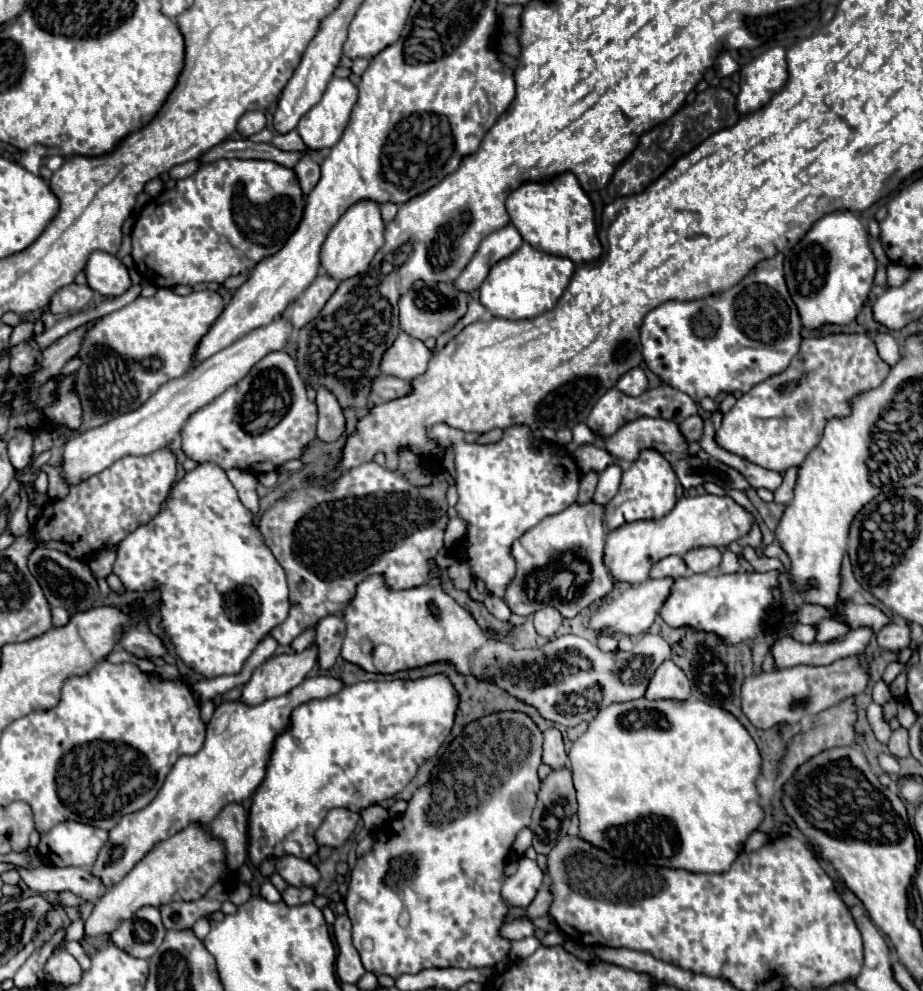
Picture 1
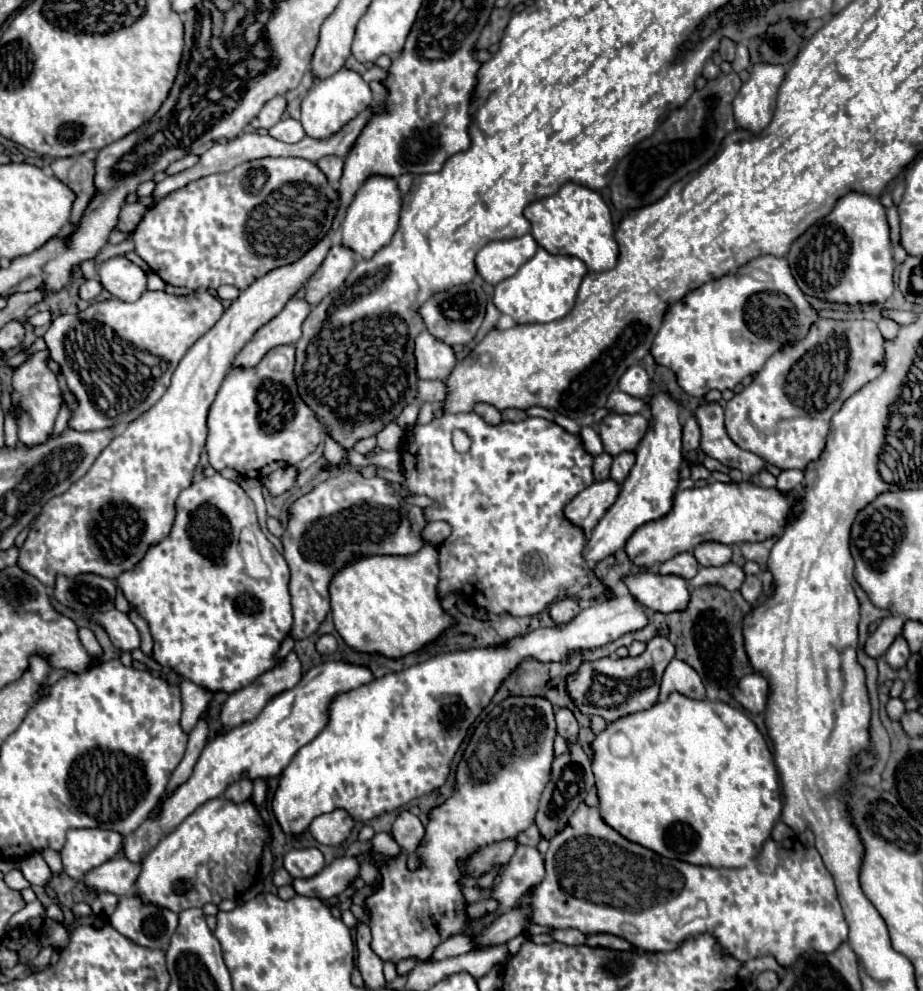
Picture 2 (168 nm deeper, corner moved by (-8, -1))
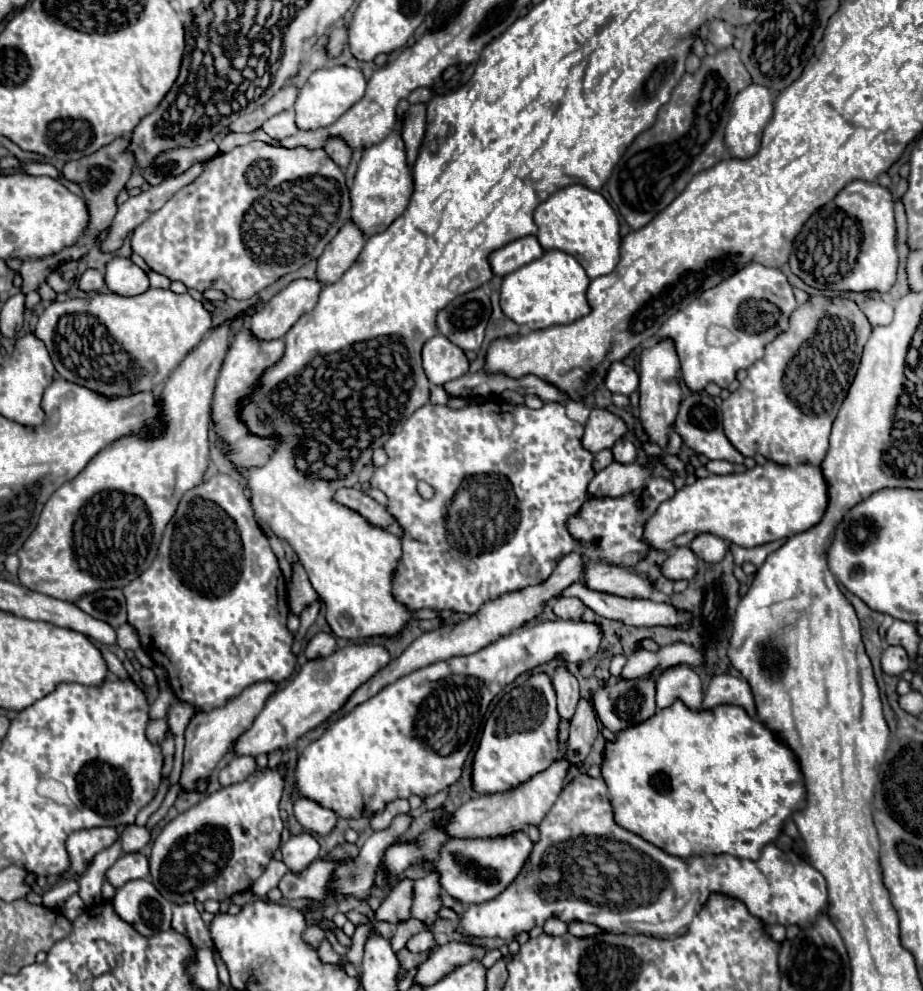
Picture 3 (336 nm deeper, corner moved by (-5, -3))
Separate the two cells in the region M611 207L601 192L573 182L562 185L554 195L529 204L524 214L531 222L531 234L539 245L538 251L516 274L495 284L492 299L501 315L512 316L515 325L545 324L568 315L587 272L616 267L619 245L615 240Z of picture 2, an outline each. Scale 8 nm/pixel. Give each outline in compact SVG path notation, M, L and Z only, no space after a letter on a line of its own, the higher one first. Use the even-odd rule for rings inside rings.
M573 182L566 183L552 196L541 197L524 209L531 222L531 234L539 247L550 254L580 258L592 272L603 272L616 267L619 245L615 240L611 207L601 192Z
M538 247L536 254L520 266L516 274L495 284L493 304L503 317L506 317L506 314L512 316L515 325L545 324L560 320L574 308L578 289L588 271L580 258L550 254L544 248Z

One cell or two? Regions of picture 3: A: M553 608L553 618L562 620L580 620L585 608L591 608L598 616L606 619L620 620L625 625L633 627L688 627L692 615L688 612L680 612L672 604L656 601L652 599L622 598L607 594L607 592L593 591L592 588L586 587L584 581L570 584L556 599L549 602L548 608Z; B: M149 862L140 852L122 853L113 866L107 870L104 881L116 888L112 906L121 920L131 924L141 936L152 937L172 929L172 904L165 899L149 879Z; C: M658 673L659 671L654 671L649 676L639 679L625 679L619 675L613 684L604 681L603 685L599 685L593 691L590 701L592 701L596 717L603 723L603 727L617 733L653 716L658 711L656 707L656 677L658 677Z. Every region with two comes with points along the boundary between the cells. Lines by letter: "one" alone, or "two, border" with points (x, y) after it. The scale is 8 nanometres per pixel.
A: two, border (559, 596), (574, 596), (586, 607)
B: two, border (148, 878), (130, 879), (116, 888)
C: one

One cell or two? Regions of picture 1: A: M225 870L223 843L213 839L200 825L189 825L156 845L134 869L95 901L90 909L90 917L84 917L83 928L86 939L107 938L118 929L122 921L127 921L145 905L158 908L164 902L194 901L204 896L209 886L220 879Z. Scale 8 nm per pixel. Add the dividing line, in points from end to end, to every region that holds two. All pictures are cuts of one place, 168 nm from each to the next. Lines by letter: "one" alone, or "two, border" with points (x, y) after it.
A: one

